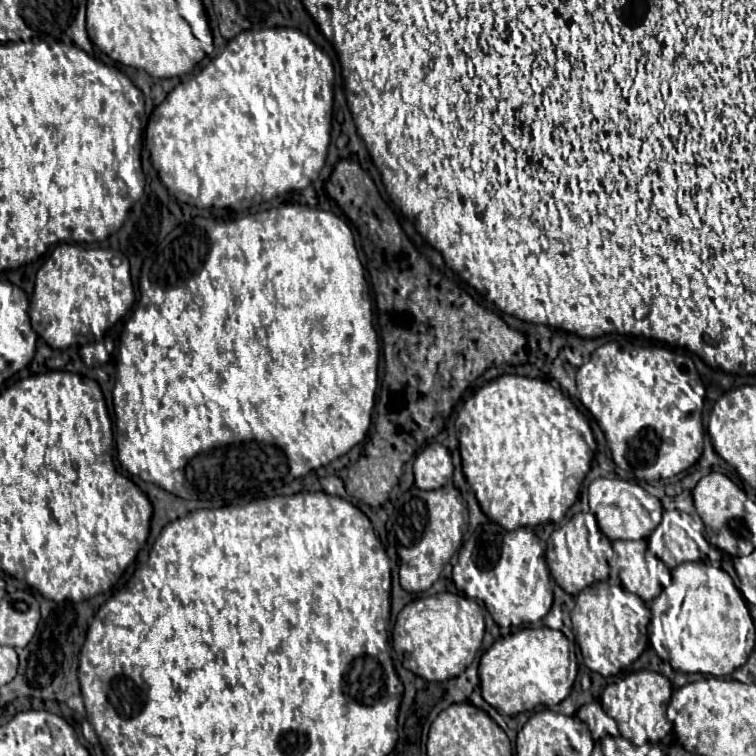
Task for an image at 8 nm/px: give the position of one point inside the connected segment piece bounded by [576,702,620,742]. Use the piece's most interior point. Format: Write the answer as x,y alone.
600,724

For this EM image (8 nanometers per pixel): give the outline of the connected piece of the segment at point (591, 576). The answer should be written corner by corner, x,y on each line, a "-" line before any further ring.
580,512
562,528
552,532
546,550
546,564
556,584
568,594
576,596
590,584
608,578
610,568
607,560
612,556
612,542
600,530
595,516

